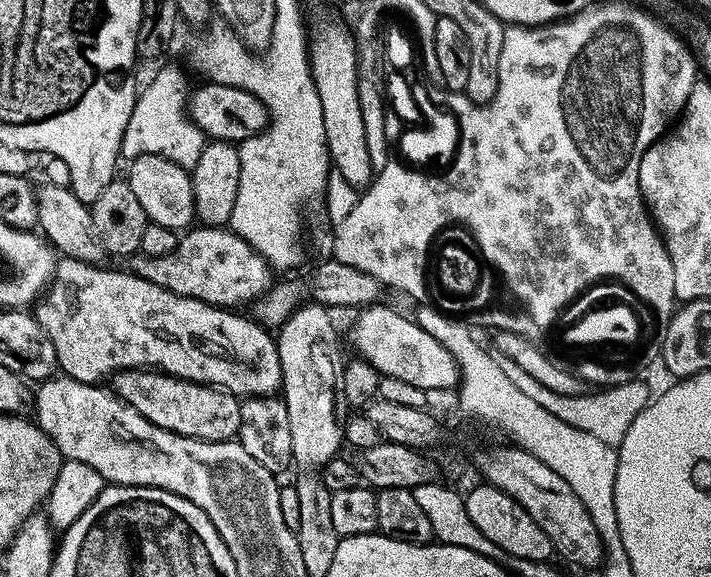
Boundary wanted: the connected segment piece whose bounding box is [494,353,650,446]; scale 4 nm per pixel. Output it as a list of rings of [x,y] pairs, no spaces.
[[[495,353],[494,358],[498,366],[505,372],[506,378],[510,378],[510,382],[514,382],[514,386],[518,386],[518,390],[522,390],[522,394],[534,398],[534,402],[538,402],[538,406],[550,410],[550,414],[554,414],[554,418],[562,418],[562,422],[574,426],[574,430],[583,430],[585,434],[590,434],[593,438],[598,438],[613,446],[618,446],[624,441],[626,430],[630,430],[634,418],[638,418],[638,414],[642,414],[642,410],[650,402],[648,388],[640,380],[626,381],[627,379],[625,379],[623,382],[596,390],[600,392],[585,390],[578,396],[557,394],[554,390],[546,390],[546,386],[542,386],[542,382],[538,382],[531,374],[526,374],[526,370],[521,370],[516,363],[510,362],[510,358],[507,358],[506,355]]]

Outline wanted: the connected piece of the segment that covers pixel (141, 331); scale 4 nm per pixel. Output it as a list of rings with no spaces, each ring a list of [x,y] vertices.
[[[61,259],[56,265],[54,275],[54,287],[56,286],[56,296],[41,295],[34,304],[34,315],[37,322],[46,330],[50,342],[54,342],[54,354],[59,371],[83,384],[100,384],[105,378],[111,377],[117,372],[125,372],[127,368],[142,368],[145,370],[155,370],[167,372],[169,376],[177,376],[183,380],[193,380],[199,384],[210,384],[213,388],[223,388],[225,392],[231,392],[237,398],[247,398],[250,396],[270,396],[281,391],[282,366],[278,358],[276,341],[273,333],[265,328],[263,324],[255,319],[247,320],[244,316],[239,316],[239,311],[227,308],[218,308],[214,304],[207,304],[201,300],[196,300],[192,296],[179,296],[154,282],[146,282],[146,278],[135,276],[130,270],[124,272],[111,272],[107,266],[97,266],[87,264],[84,261]]]

